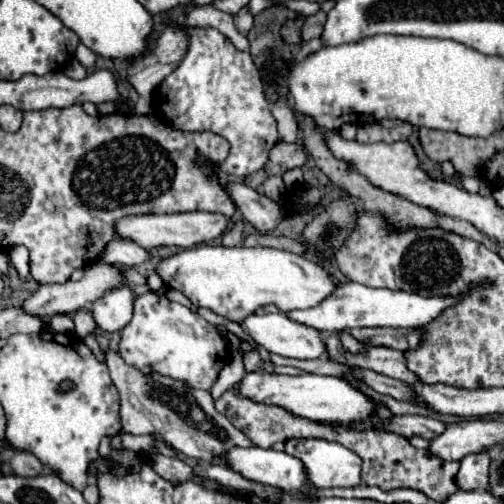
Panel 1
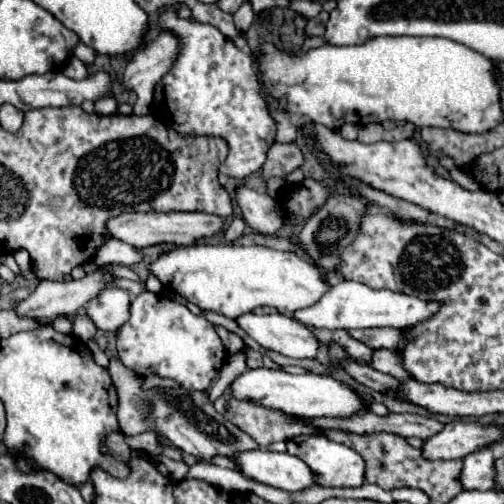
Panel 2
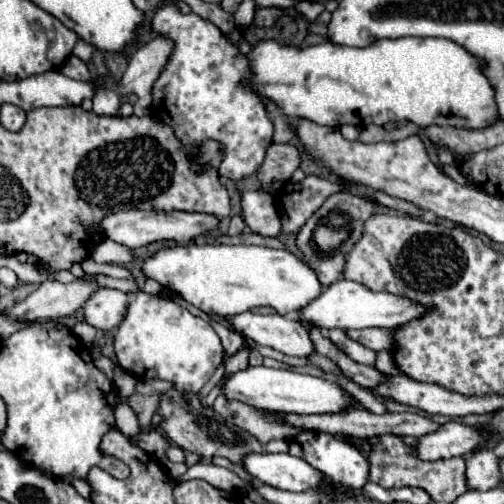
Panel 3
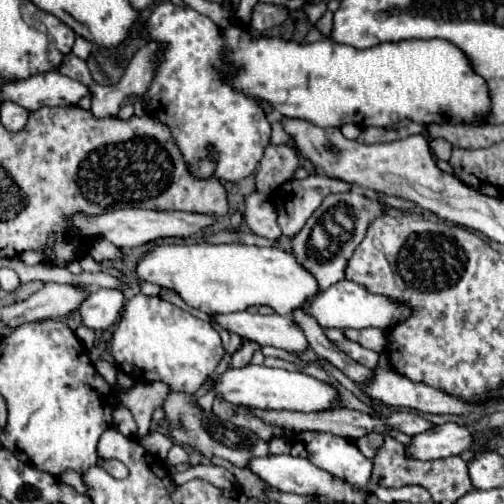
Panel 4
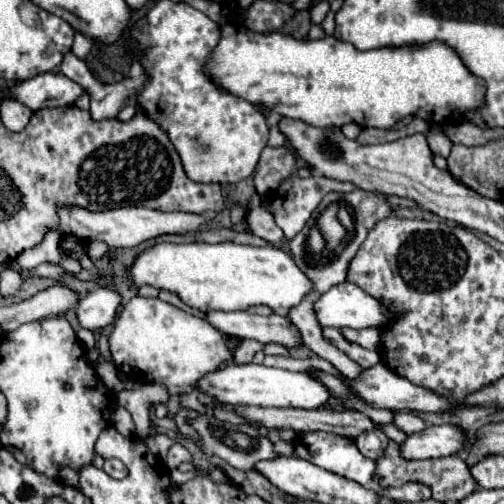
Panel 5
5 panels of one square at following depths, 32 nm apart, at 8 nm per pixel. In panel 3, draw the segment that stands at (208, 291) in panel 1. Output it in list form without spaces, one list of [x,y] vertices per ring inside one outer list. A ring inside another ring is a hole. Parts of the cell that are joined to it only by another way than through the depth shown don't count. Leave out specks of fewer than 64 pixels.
[[[186,244],[162,248],[142,264],[142,270],[148,278],[154,278],[202,312],[220,316],[236,316],[258,306],[272,306],[286,316],[308,306],[324,292],[318,274],[304,260],[288,250],[266,246]]]

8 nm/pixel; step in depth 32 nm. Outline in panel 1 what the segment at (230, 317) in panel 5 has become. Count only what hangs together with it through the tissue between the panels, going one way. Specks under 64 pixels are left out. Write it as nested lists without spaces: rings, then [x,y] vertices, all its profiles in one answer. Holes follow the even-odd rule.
[[[282,312],[262,316],[252,314],[242,322],[242,326],[246,326],[248,334],[268,352],[286,358],[316,360],[326,352],[326,344],[316,328],[298,324]]]

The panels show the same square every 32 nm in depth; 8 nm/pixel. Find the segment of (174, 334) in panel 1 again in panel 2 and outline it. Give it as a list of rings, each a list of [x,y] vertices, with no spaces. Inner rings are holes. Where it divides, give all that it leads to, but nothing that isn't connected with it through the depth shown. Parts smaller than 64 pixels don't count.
[[[142,292],[132,300],[130,320],[118,330],[118,356],[128,368],[134,368],[140,374],[154,372],[162,378],[172,378],[180,382],[186,390],[206,390],[226,362],[226,348],[208,320],[192,314],[186,306],[170,300],[168,296]]]

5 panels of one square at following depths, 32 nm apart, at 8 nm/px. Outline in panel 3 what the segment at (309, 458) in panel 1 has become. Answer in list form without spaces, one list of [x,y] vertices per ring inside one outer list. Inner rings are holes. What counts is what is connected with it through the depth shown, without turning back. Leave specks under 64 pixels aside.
[[[302,432],[300,436],[296,436],[296,438],[290,440],[290,454],[306,460],[312,468],[316,468],[318,472],[322,472],[324,478],[332,486],[338,484],[338,486],[344,486],[344,488],[362,488],[366,484],[366,480],[368,480],[368,462],[366,462],[366,458],[352,444],[342,442],[342,440],[336,440],[332,434],[326,434],[326,432]]]

